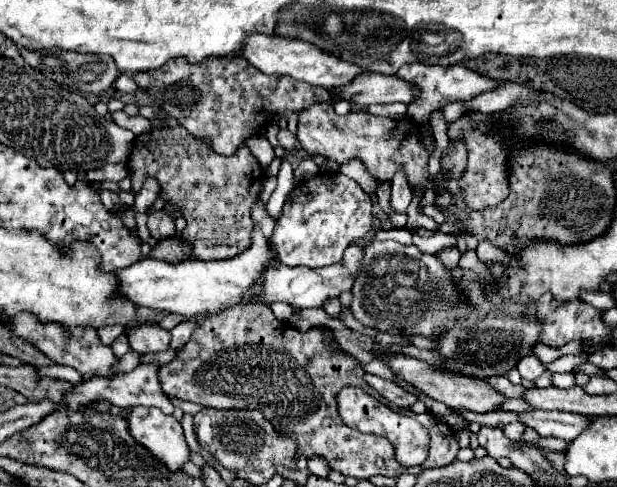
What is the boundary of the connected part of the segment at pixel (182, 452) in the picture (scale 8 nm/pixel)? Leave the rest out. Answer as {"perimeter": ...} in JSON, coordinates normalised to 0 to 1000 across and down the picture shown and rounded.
{"perimeter":[[[219,836],[206,860],[216,897],[277,967],[293,963],[306,947],[306,918],[297,881],[280,852],[267,852],[251,836]]]}

